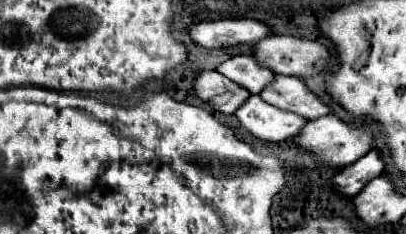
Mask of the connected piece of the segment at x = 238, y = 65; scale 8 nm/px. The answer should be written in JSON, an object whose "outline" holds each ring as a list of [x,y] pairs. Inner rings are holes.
{"outline":[[[252,56],[228,58],[216,68],[216,72],[220,72],[222,76],[228,76],[228,80],[246,88],[250,94],[260,94],[260,90],[266,84],[270,84],[272,78],[276,76],[272,70],[268,72],[268,68],[258,66]]]}

